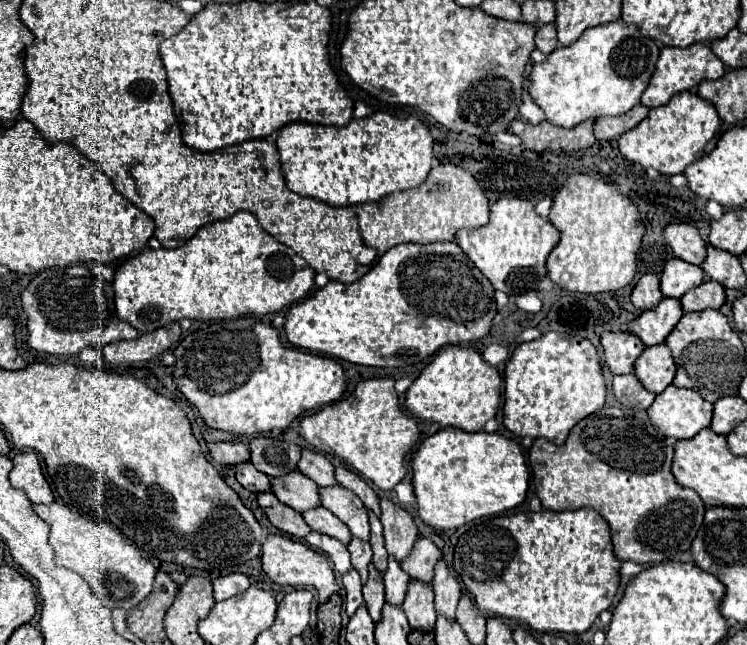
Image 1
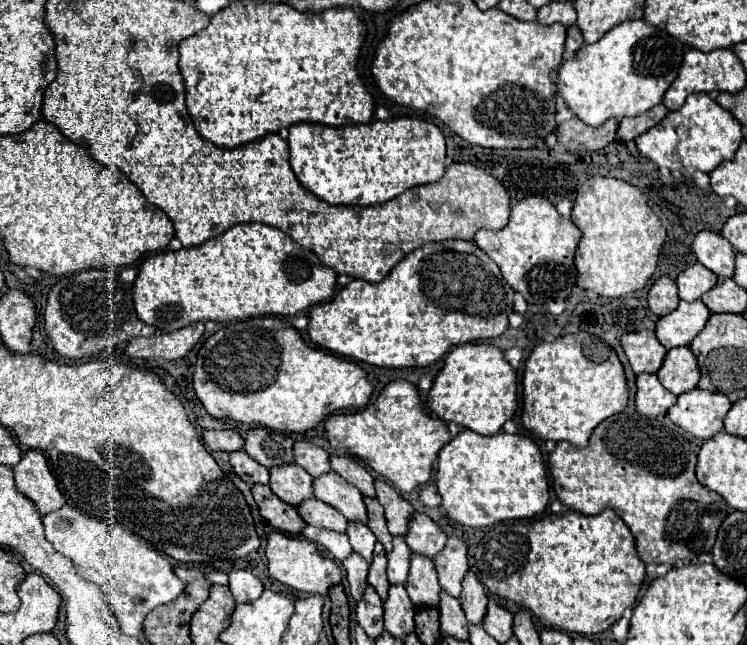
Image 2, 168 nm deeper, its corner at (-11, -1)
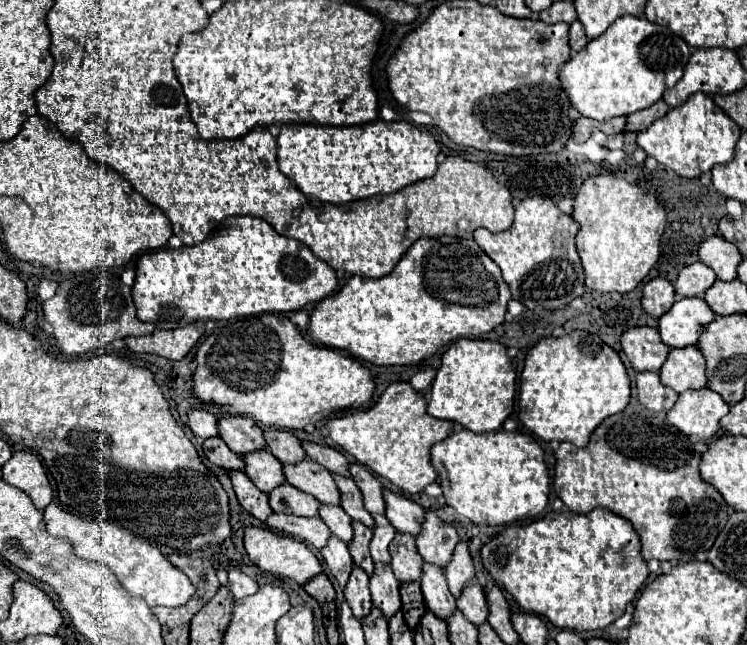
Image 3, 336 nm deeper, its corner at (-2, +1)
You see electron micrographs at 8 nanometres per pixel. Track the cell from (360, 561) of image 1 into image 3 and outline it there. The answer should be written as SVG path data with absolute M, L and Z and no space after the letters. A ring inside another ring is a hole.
M320 503L320 511L318 515L322 517L322 521L328 525L328 529L340 537L344 543L352 541L352 519L346 515L346 511L340 505L324 505Z

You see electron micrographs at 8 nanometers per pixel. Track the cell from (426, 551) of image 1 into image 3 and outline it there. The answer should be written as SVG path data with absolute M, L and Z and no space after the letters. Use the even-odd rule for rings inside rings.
M384 489L384 501L386 501L384 515L394 525L396 531L410 533L410 535L416 535L420 531L420 525L424 519L424 509L418 503L414 503L414 501L406 499L404 495L394 493L390 489Z

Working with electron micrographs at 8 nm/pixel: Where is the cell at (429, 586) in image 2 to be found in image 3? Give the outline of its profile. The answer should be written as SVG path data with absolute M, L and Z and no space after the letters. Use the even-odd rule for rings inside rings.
M396 533L394 541L390 543L390 555L392 555L392 571L398 581L418 581L422 575L422 557L418 555L416 543L412 535Z

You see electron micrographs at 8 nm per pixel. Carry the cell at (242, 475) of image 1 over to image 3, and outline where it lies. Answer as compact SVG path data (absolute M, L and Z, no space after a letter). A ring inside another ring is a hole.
M210 437L204 441L202 445L204 449L204 455L208 457L210 463L230 471L230 469L236 469L236 471L244 471L244 461L242 457L238 457L234 451L230 451L226 447L226 443L220 439L220 437Z

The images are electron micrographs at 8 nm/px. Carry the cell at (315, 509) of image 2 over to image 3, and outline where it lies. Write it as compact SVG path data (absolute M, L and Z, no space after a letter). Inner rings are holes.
M288 483L270 491L268 501L276 513L288 513L288 515L300 515L300 517L318 517L318 501L312 495L292 487Z

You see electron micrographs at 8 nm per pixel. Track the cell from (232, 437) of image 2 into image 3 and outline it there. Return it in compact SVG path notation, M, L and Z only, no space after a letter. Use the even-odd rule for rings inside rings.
M192 409L188 411L188 427L198 439L208 439L208 437L218 437L218 427L216 427L216 417L210 411L204 409Z

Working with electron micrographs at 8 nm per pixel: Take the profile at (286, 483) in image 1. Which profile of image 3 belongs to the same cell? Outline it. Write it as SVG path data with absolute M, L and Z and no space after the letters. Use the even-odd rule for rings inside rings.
M250 451L242 455L244 459L244 473L250 477L250 481L264 493L270 493L274 487L284 483L282 463L270 453L270 451Z

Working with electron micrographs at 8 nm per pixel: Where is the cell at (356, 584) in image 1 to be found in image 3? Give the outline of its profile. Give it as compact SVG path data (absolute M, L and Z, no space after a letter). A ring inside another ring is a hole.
M332 535L330 543L326 543L326 547L322 547L322 559L326 561L332 577L338 581L340 589L346 587L348 583L348 575L352 571L352 559L350 559L350 553L348 553L348 545L342 543L336 535Z

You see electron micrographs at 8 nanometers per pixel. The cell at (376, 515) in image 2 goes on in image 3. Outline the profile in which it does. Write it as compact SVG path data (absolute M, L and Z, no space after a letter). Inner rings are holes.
M334 475L334 481L338 485L338 491L340 491L340 505L342 509L356 521L368 525L368 527L374 527L374 519L372 515L364 509L364 503L362 503L362 493L360 489L356 487L356 483L350 479L350 477L344 477L344 475Z

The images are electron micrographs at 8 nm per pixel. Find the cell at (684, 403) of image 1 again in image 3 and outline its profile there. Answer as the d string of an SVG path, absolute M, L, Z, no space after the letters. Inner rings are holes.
M686 391L680 395L668 421L684 435L696 435L700 439L712 439L720 429L720 419L730 411L730 405L714 391Z

